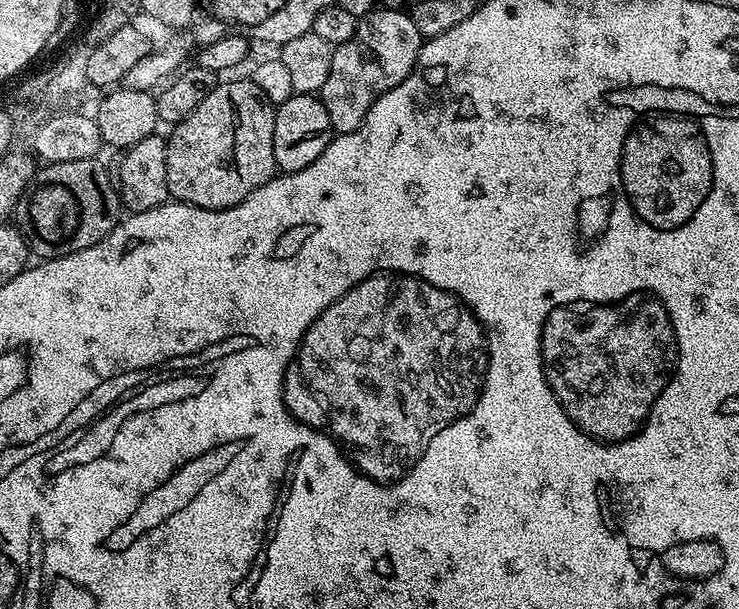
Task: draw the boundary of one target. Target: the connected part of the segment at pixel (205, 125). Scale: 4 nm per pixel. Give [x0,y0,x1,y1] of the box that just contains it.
[166,78,278,210]

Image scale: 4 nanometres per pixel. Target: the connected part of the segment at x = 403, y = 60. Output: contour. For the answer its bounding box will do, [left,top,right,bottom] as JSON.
[318,6,422,133]

